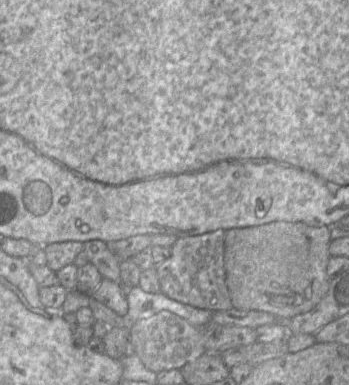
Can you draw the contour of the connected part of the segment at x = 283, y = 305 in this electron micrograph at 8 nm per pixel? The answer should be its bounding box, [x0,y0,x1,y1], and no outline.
[225,221,331,321]

